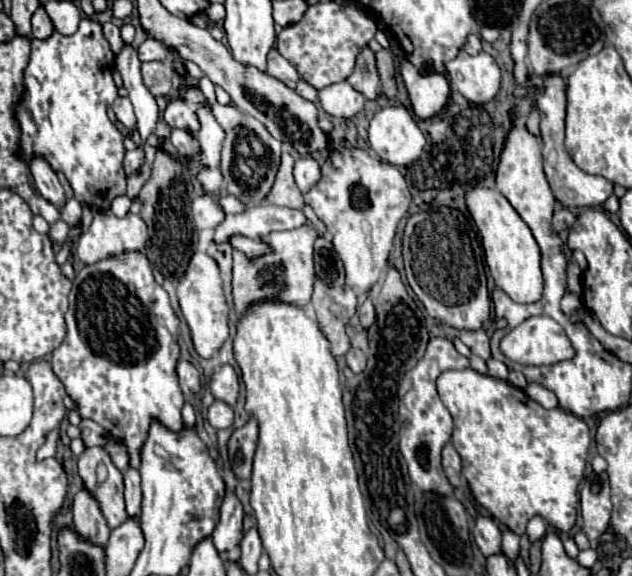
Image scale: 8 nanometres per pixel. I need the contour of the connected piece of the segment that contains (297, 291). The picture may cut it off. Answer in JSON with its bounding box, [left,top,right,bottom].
[233,223,317,313]

